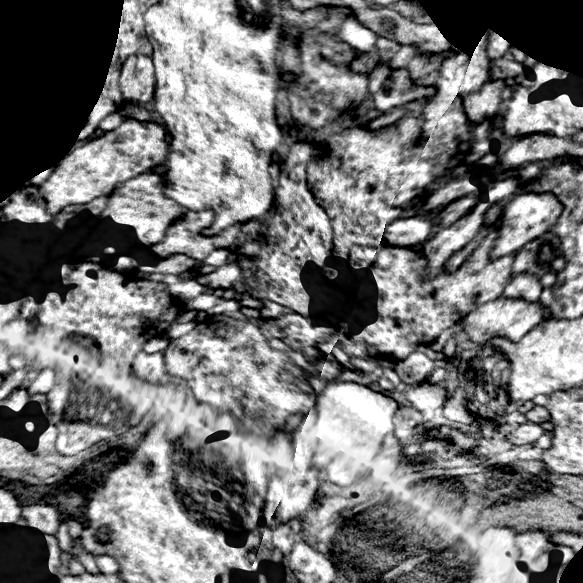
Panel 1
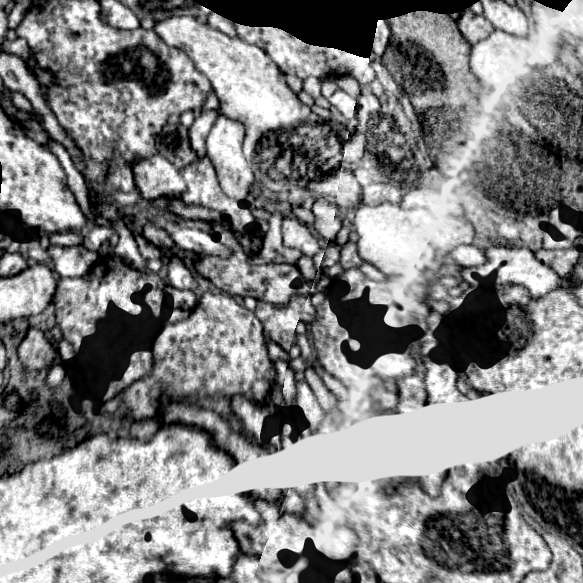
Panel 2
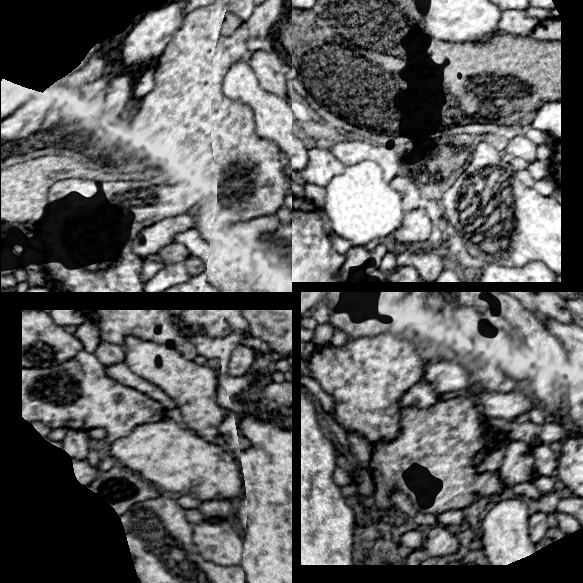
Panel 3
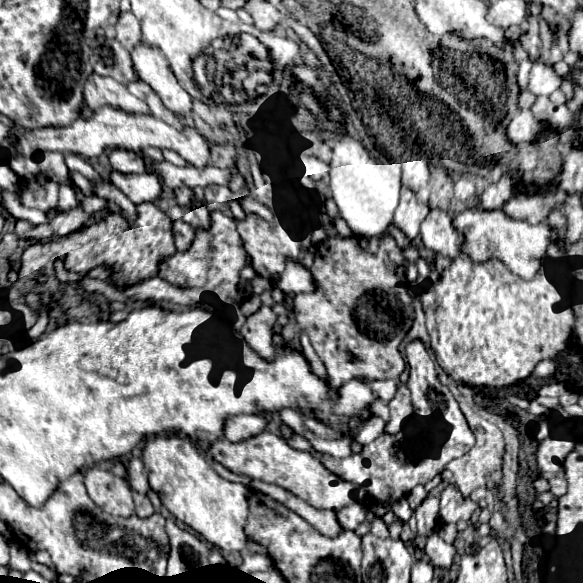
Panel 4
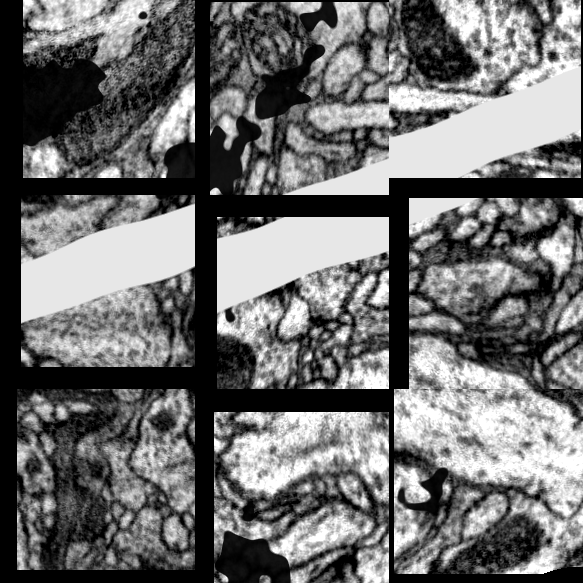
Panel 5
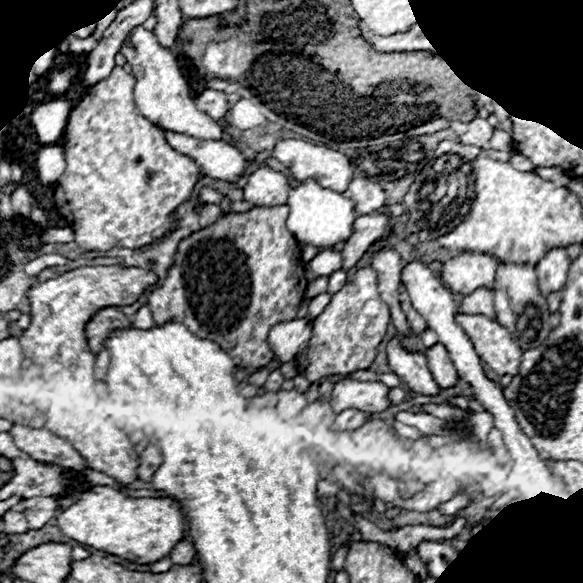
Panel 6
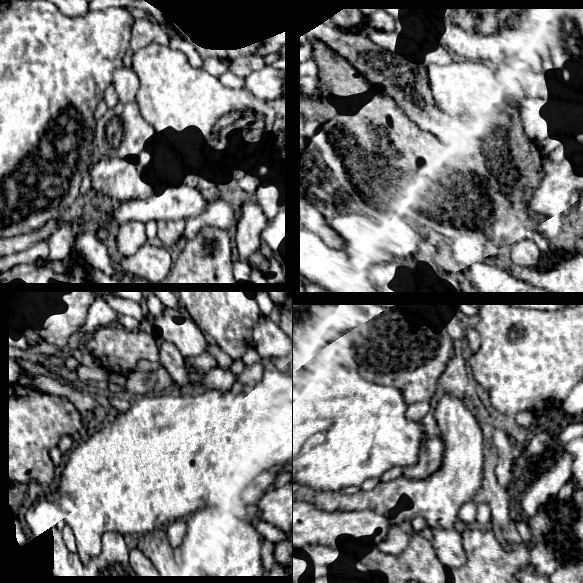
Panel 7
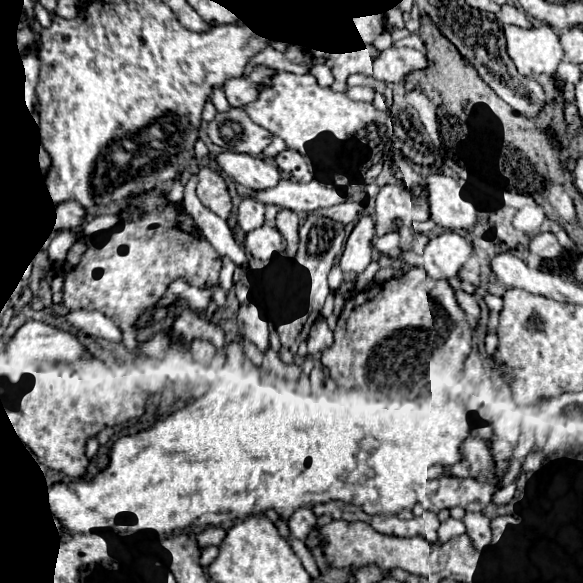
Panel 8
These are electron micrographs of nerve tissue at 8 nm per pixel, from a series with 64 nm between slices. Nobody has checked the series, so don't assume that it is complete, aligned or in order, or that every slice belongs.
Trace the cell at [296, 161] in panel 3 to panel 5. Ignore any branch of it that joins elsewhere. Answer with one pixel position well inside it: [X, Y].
[139, 201]

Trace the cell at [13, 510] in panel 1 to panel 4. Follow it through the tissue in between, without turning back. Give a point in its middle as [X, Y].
[552, 449]

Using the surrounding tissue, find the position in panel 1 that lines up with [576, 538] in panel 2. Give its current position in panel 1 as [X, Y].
[56, 485]

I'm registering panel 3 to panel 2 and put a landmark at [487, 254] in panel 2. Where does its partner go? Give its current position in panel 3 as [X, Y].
[295, 144]

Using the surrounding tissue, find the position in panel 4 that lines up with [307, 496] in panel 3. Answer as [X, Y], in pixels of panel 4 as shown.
[103, 358]

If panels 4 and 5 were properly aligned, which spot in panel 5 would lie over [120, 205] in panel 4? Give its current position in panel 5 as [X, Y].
[448, 231]

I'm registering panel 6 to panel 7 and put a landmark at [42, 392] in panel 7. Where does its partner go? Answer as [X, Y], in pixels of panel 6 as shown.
[386, 537]

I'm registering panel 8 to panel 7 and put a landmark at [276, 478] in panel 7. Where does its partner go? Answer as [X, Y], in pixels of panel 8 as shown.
[321, 512]

